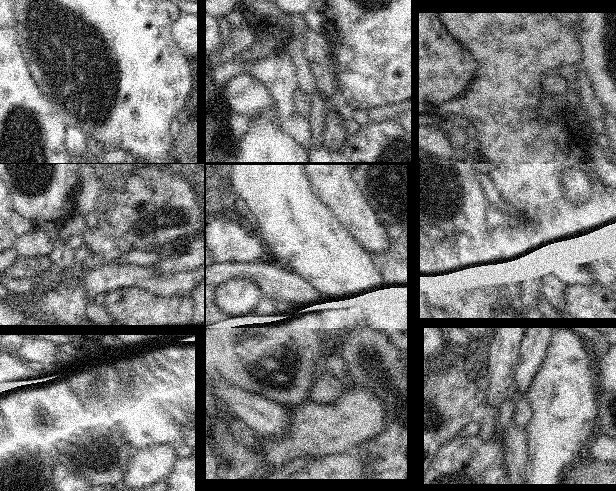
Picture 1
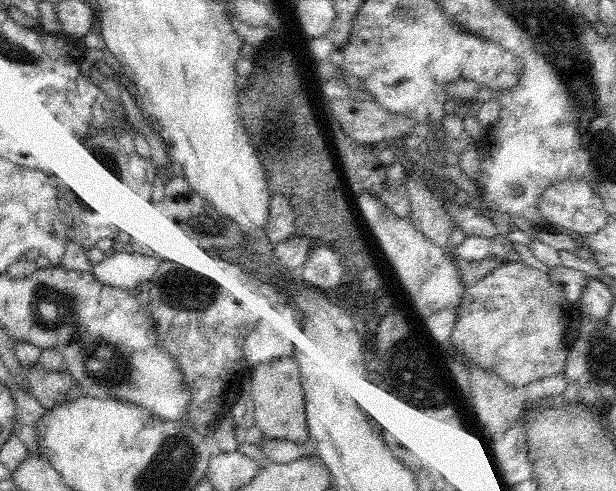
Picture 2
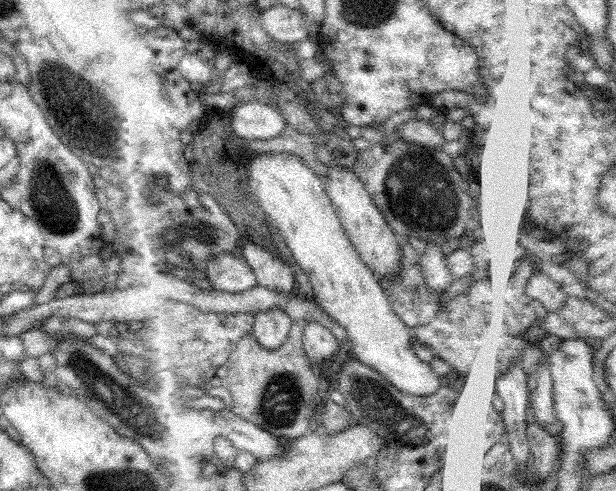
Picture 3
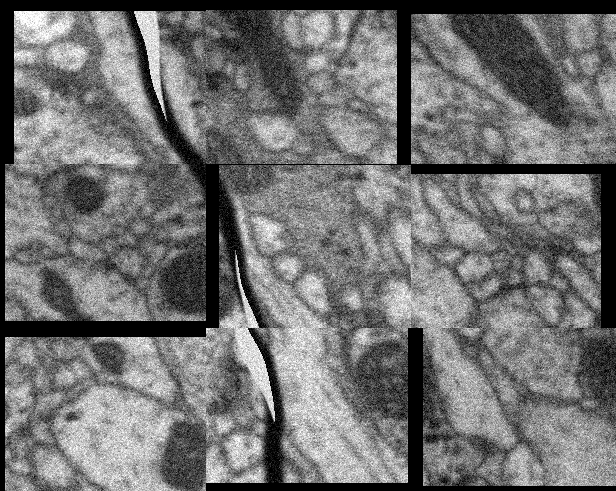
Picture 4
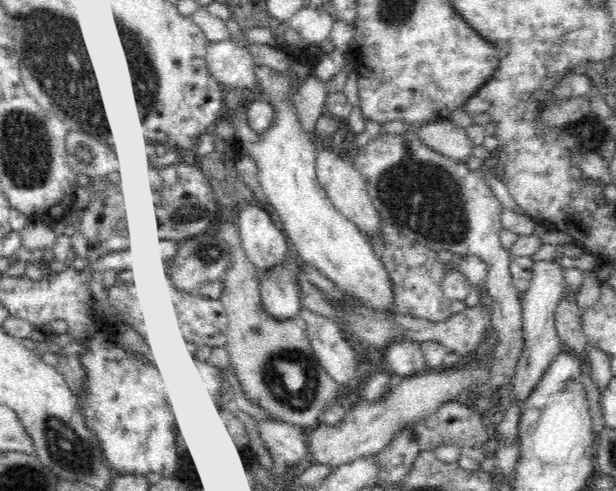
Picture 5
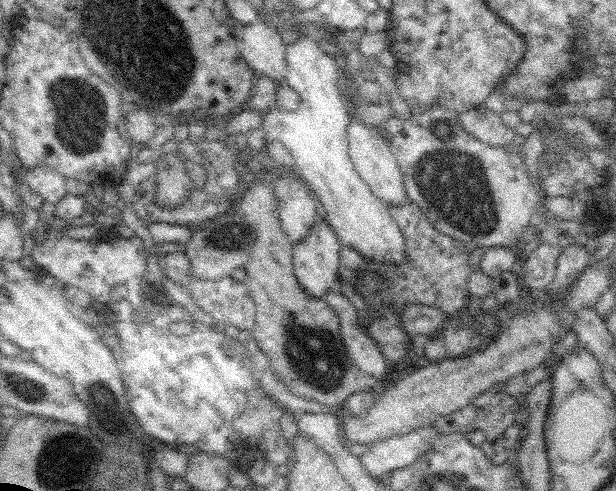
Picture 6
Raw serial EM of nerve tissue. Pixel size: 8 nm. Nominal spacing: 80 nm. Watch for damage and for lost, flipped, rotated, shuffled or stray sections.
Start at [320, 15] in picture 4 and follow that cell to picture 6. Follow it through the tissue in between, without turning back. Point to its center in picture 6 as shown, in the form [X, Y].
[339, 10]

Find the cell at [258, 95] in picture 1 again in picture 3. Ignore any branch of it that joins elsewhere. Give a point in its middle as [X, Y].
[251, 120]

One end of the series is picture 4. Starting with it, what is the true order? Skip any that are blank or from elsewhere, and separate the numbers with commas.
4, 2, 3, 1, 5, 6

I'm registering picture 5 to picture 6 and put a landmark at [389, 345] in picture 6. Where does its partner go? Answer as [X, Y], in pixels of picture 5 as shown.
[362, 360]

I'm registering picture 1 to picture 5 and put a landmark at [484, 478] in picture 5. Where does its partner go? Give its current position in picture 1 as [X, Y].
[496, 450]

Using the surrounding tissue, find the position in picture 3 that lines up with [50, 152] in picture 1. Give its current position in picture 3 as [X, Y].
[75, 191]

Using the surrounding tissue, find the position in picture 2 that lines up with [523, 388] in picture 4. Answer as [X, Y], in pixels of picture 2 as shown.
[508, 378]

